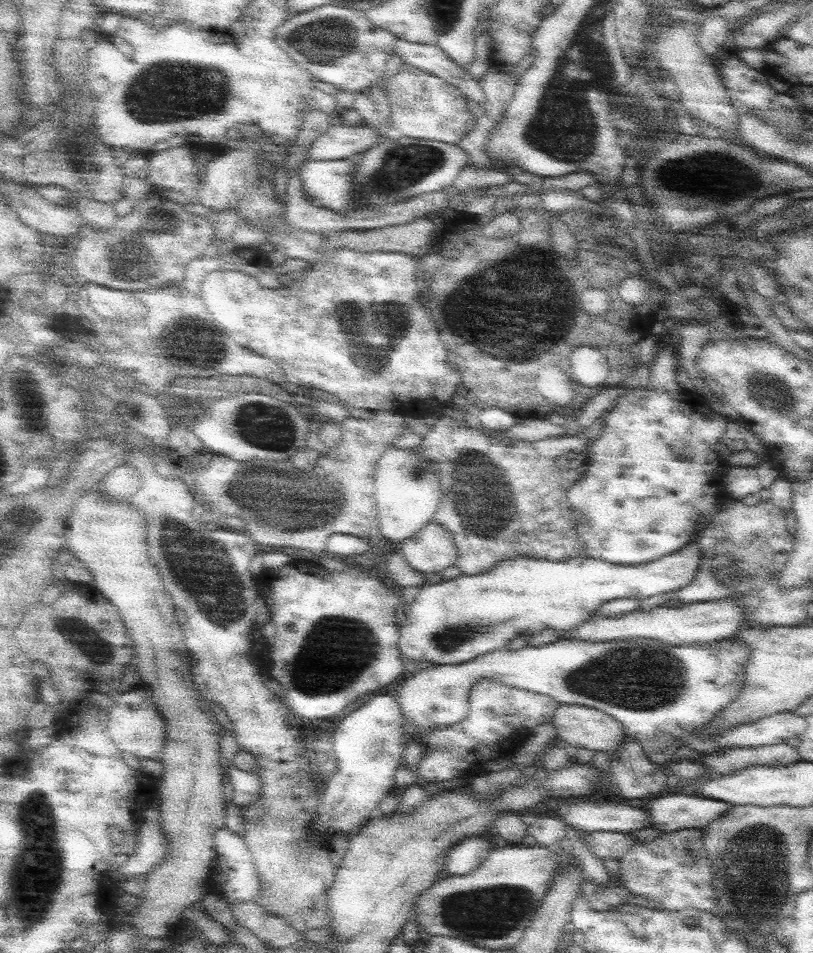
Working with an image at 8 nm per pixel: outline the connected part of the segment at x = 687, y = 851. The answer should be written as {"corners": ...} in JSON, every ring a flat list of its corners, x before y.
{"corners":[[704,827,683,828,663,833,650,841,636,841,613,868,634,896,660,904,657,910,676,912,692,907,718,915,720,908,712,885,714,869,708,853,704,851,702,830]]}

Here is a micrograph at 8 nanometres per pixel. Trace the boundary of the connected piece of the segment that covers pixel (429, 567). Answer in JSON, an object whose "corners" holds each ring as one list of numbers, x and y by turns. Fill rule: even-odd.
{"corners":[[434,519,418,534,408,538,402,544,400,552,412,568,427,576,453,568,458,559,457,545,452,533]]}

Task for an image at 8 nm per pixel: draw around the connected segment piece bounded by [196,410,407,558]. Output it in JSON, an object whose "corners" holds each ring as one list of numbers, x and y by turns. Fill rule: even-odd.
{"corners":[[385,410,375,411,374,417,369,420,354,418,350,415,350,417,341,422,342,434,340,443,336,444,336,446,332,448,329,448,328,453,324,453,324,455,318,459,316,466,314,466,312,470,305,469,306,472,298,470,294,464,290,464,290,460,284,460,284,462,274,462,274,460,252,459,250,462,240,462,231,459,228,456,215,455,216,458,210,462,210,466,208,466,202,474,198,474,198,478,196,478,196,490,198,490,198,494,202,494,202,496,204,496,204,500,206,500,206,502,208,502,214,510,218,510,220,514,224,514,224,516,228,517,238,516,239,519,242,518,242,520,244,520,244,524,246,524,246,528,248,528,248,532,250,532,250,536,252,536,258,544,264,544,264,546,274,546,274,548,300,548,300,550,308,550,308,552,314,554,314,556,318,556,319,558,322,552,327,551,327,541,333,535,352,534,358,536,359,538,368,540,368,543,371,546,375,546,376,548,384,547,384,545,386,545,389,541,380,531,377,500,375,497,376,467,378,466,379,458,390,448,390,446,392,446,392,442,406,432,405,429,407,428,407,424,404,417,405,415,398,411]]}

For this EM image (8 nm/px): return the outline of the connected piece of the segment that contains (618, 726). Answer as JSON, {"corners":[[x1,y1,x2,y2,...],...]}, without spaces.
{"corners":[[559,704,551,722,556,728,558,737,567,742,571,751,582,747,594,750,594,752,604,751,612,754,620,747,627,732,626,726,618,722,614,716,610,716,608,712,580,704]]}

